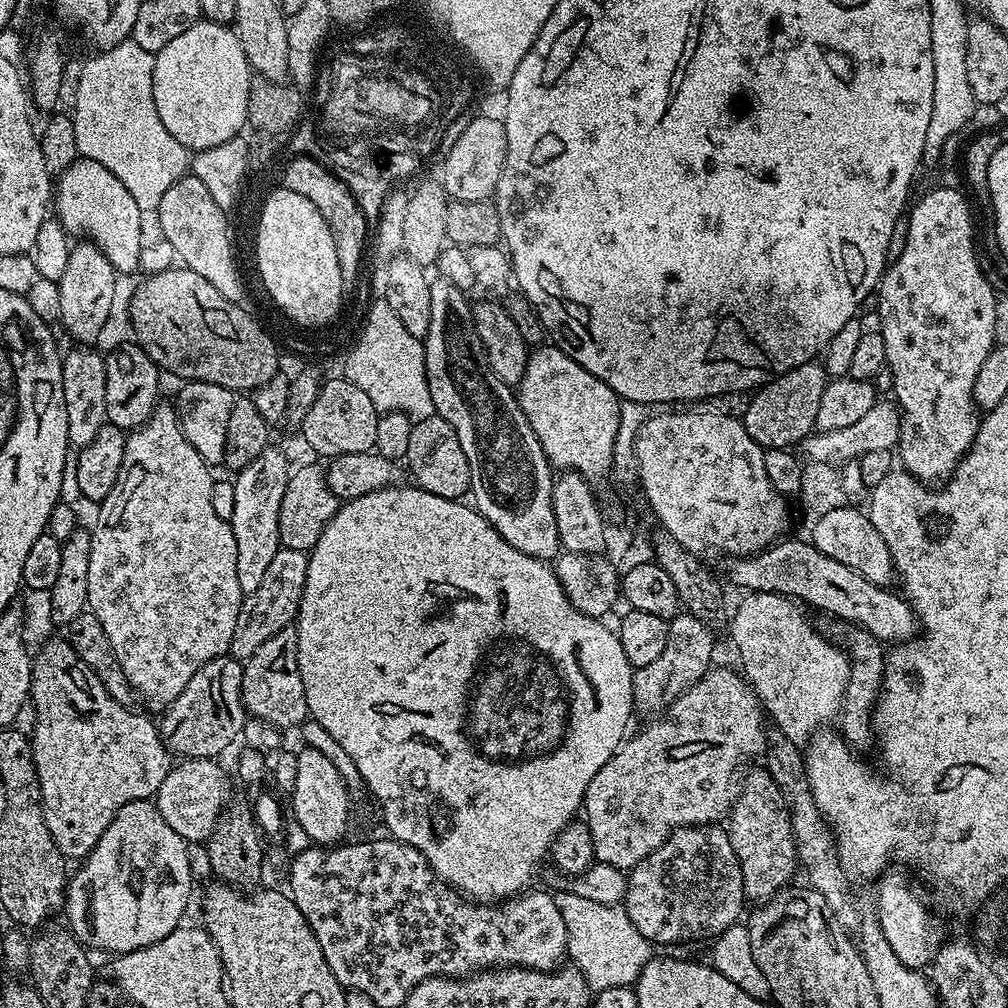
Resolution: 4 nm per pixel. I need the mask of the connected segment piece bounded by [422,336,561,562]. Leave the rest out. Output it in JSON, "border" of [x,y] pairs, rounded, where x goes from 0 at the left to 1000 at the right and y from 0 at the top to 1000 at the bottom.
{"border":[[[437,333],[422,334],[421,366],[423,379],[427,383],[427,395],[432,412],[438,413],[454,431],[454,439],[462,450],[462,458],[466,458],[467,495],[472,507],[478,509],[482,518],[494,526],[494,530],[510,546],[518,546],[518,550],[526,550],[526,554],[547,557],[557,547],[554,534],[554,518],[550,518],[550,502],[548,501],[548,478],[550,464],[530,427],[524,422],[522,411],[513,397],[513,390],[505,382],[499,381],[490,371],[486,359],[480,350],[480,340],[472,341],[472,353],[468,349],[444,349],[444,341],[437,341]]]}

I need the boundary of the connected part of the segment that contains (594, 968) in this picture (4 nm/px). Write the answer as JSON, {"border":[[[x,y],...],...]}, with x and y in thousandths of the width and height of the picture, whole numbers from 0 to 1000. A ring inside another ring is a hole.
{"border":[[[563,883],[553,884],[551,891],[554,903],[558,903],[558,915],[562,915],[563,951],[575,963],[577,970],[581,970],[588,985],[606,980],[627,980],[643,953],[648,951],[649,940],[641,931],[637,931],[637,927],[633,927],[633,922],[629,920],[629,915],[625,915],[618,900],[589,895],[586,891],[577,891],[577,887]]]}

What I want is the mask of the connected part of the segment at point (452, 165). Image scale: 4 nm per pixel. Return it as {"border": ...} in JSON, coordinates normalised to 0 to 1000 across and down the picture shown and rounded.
{"border":[[[472,113],[452,140],[443,144],[438,186],[448,198],[483,198],[491,191],[502,161],[502,129],[499,118]]]}

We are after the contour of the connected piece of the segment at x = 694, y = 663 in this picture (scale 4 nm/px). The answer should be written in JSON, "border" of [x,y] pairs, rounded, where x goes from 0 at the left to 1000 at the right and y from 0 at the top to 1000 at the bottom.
{"border":[[[676,606],[667,615],[663,616],[664,631],[661,632],[661,641],[657,649],[653,649],[650,657],[645,661],[637,661],[630,664],[627,669],[627,696],[632,707],[647,706],[643,708],[655,708],[678,688],[688,677],[692,677],[707,662],[706,655],[706,633],[708,627],[697,620],[692,613],[688,613],[683,606]]]}

